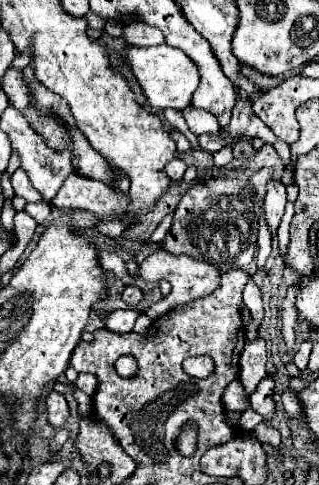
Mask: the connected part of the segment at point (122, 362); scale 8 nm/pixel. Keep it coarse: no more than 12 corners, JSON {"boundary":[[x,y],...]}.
{"boundary":[[121,356],[115,362],[119,376],[133,376],[137,362],[133,356]]}

